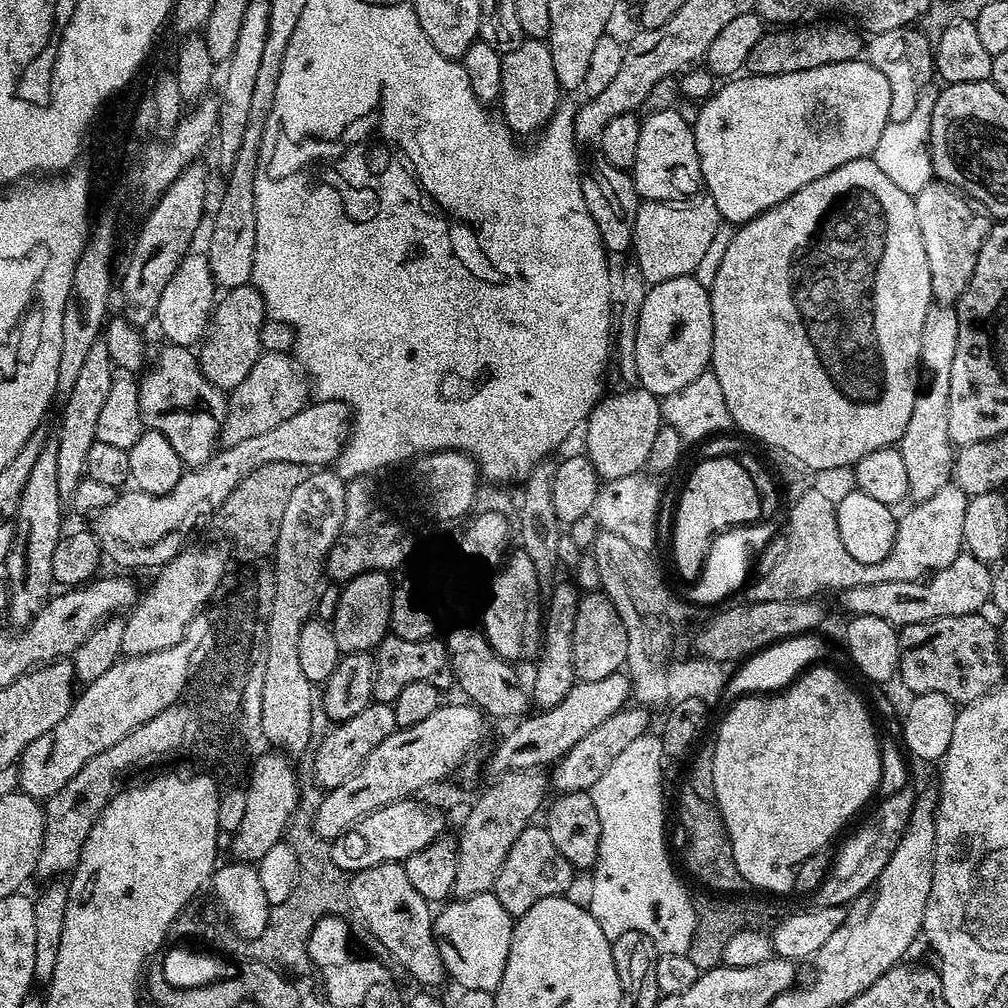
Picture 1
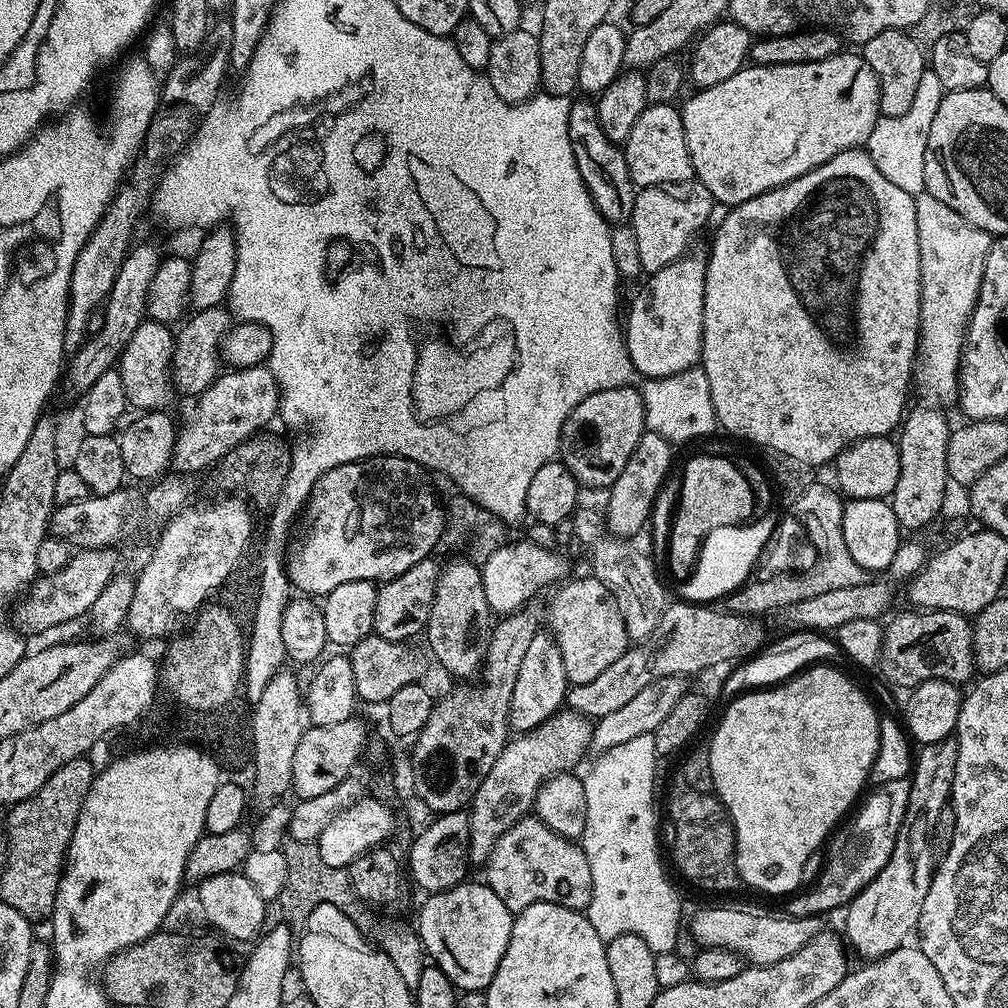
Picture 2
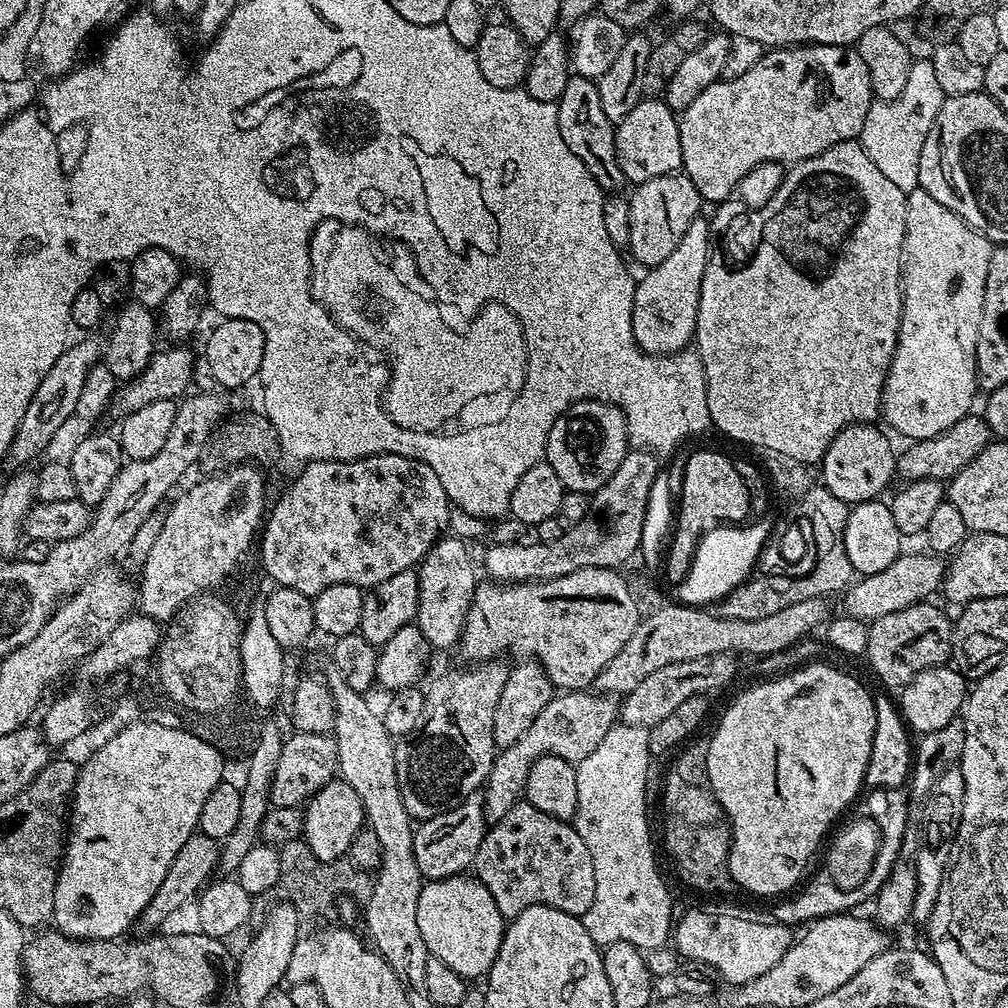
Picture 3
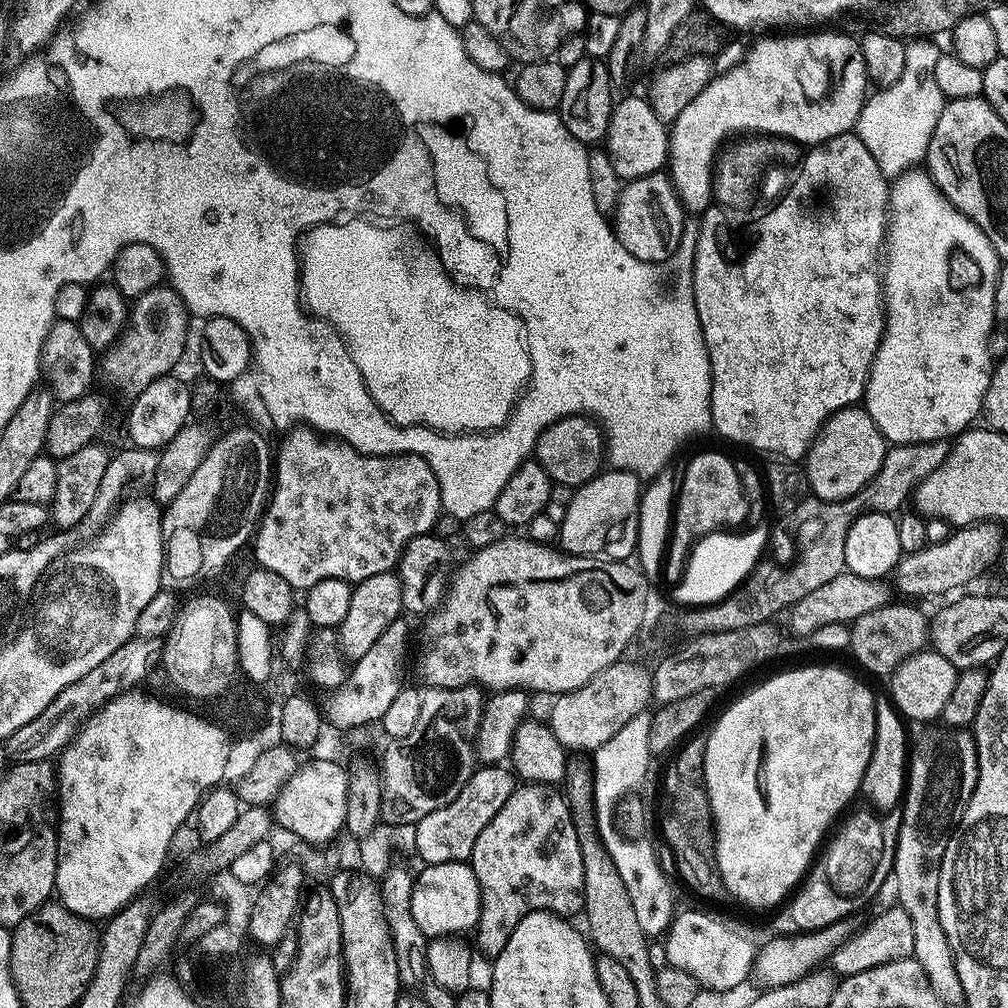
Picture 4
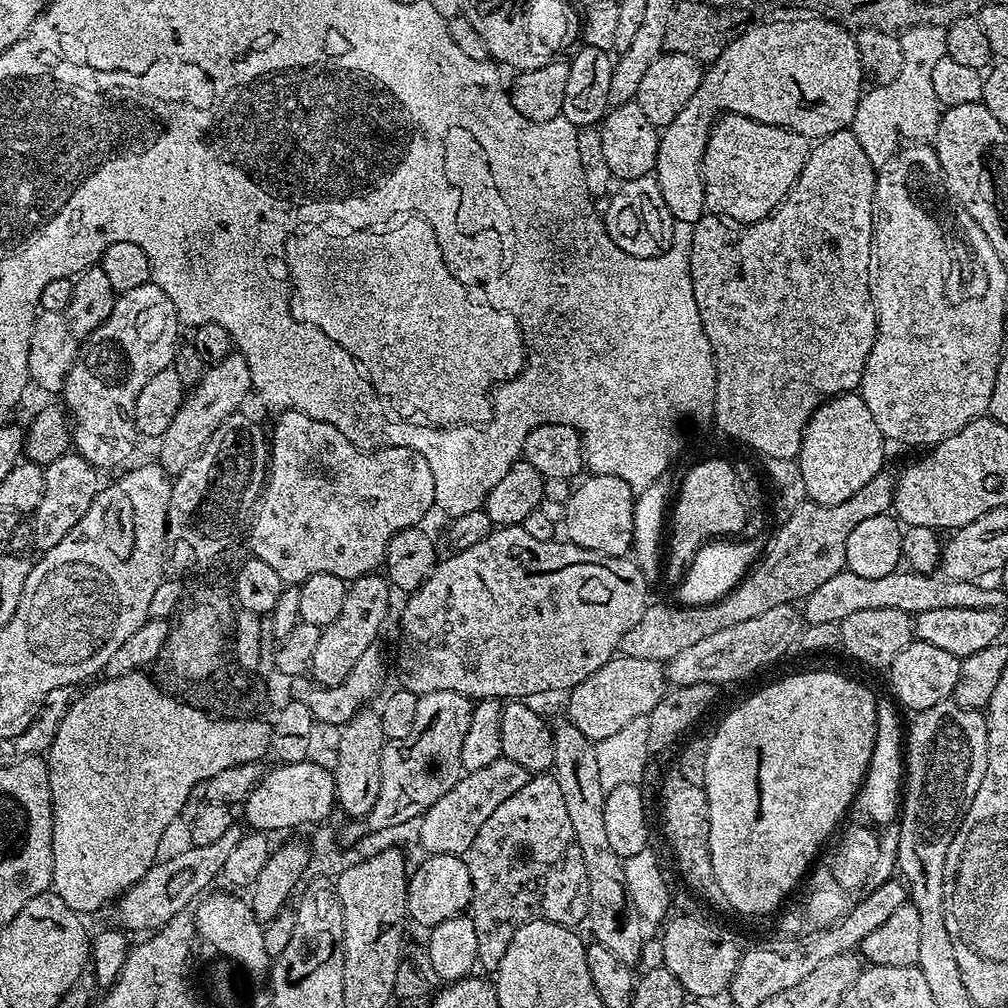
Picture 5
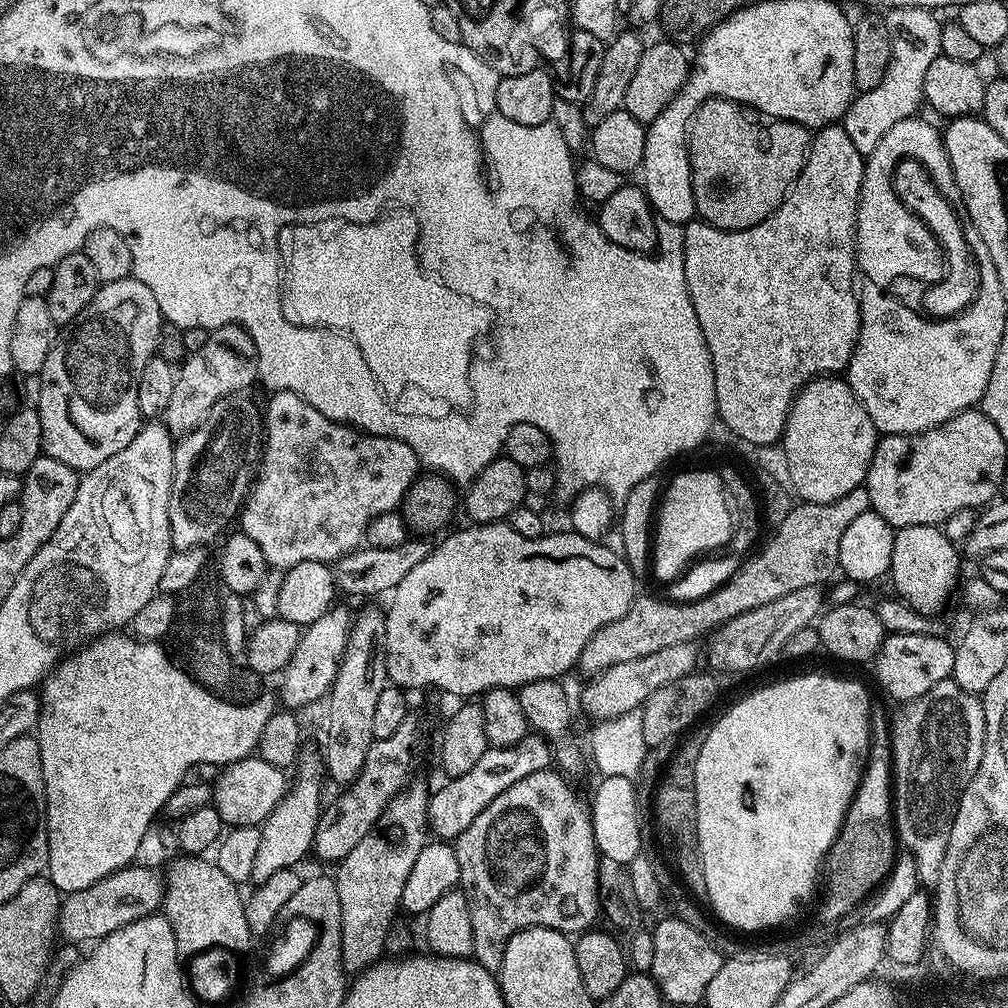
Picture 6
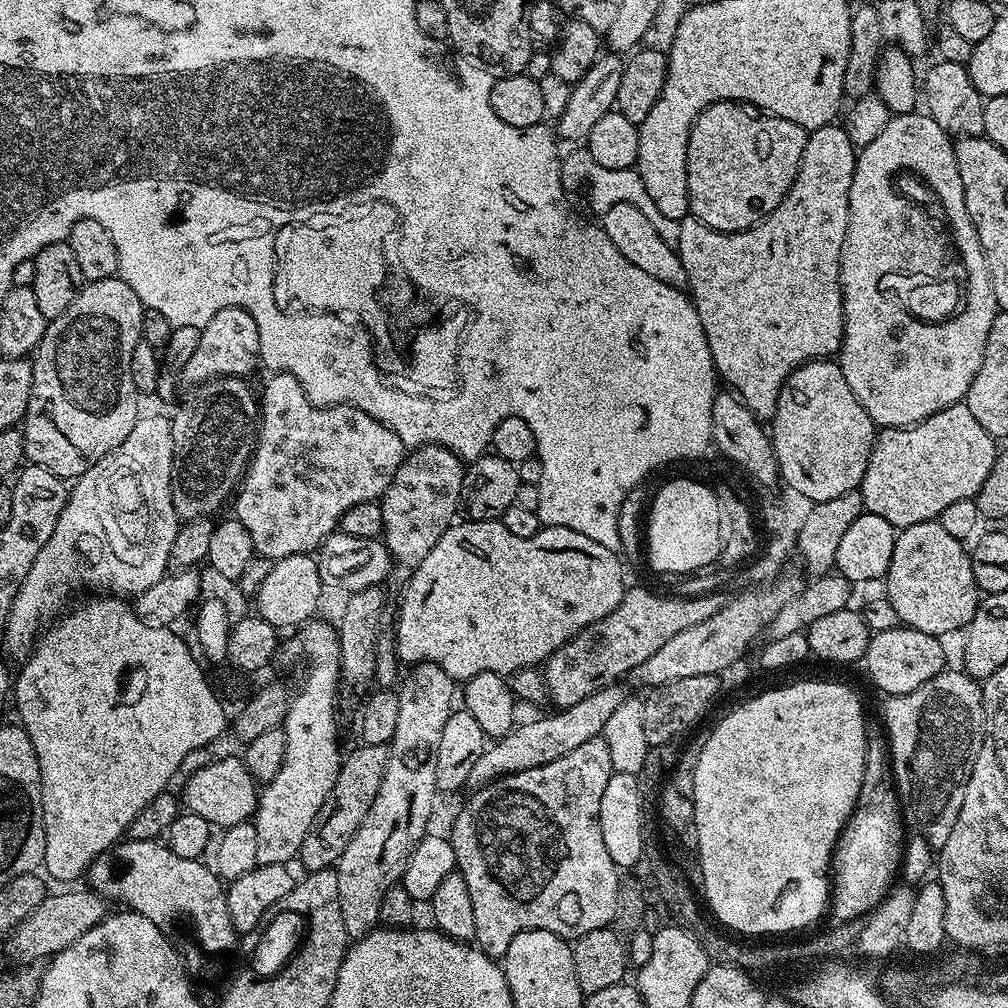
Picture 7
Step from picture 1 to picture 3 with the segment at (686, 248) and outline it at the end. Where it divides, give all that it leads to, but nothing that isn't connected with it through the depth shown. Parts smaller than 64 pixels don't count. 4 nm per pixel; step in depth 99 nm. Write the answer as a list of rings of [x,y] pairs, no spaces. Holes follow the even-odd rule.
[[[683,174],[659,176],[635,185],[629,204],[630,238],[627,251],[645,269],[667,264],[673,259],[676,247],[684,240],[692,219],[700,212],[702,201],[694,182]]]

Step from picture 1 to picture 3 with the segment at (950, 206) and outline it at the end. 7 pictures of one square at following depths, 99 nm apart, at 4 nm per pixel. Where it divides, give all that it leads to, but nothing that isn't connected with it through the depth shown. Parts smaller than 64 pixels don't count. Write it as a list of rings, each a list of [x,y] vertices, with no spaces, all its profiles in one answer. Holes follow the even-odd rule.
[[[917,186],[914,191],[907,193],[907,197],[900,329],[880,406],[882,420],[898,435],[905,436],[905,441],[915,442],[933,440],[973,411],[972,403],[978,393],[976,347],[986,298],[986,276],[990,270],[994,245],[942,202],[934,202],[934,198],[930,198],[923,188]]]

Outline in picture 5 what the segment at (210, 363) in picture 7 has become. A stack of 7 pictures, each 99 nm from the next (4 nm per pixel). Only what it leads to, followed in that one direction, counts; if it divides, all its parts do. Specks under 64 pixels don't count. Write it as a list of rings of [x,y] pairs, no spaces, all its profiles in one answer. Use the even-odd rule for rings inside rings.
[[[231,352],[209,365],[195,386],[185,395],[174,419],[159,439],[157,461],[169,475],[176,476],[203,448],[210,434],[232,412],[237,411],[248,392],[252,390],[252,374],[249,364],[239,352]]]

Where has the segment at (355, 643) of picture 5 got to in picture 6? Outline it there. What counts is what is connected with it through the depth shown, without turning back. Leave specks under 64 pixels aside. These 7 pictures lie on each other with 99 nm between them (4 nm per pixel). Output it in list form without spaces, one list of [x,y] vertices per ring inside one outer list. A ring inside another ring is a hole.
[[[333,606],[328,609],[318,622],[307,625],[301,631],[300,641],[294,650],[293,658],[282,671],[284,681],[280,684],[280,696],[284,699],[283,707],[288,710],[303,710],[308,704],[327,697],[334,686],[334,678],[340,669],[340,658],[348,645],[348,636],[352,633],[353,613]]]

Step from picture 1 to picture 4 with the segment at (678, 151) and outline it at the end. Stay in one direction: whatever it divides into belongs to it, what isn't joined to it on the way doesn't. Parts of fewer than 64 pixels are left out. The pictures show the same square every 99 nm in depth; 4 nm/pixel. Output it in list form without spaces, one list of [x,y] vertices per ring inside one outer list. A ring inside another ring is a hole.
[[[643,95],[617,99],[612,105],[612,117],[608,123],[606,151],[621,180],[637,180],[661,171],[668,163],[668,134],[665,121],[658,118]]]

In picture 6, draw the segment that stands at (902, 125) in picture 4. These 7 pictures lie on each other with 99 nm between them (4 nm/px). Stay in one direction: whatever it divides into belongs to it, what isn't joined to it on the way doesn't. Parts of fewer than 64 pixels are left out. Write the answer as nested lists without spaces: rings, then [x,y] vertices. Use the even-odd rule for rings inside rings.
[[[890,8],[883,13],[884,25],[890,34],[892,61],[878,86],[874,90],[859,93],[844,111],[842,127],[850,142],[854,142],[858,154],[867,158],[882,142],[882,134],[897,122],[911,120],[924,104],[922,82],[926,82],[926,70],[930,62],[940,54],[941,21],[935,20],[933,13],[926,8]]]

